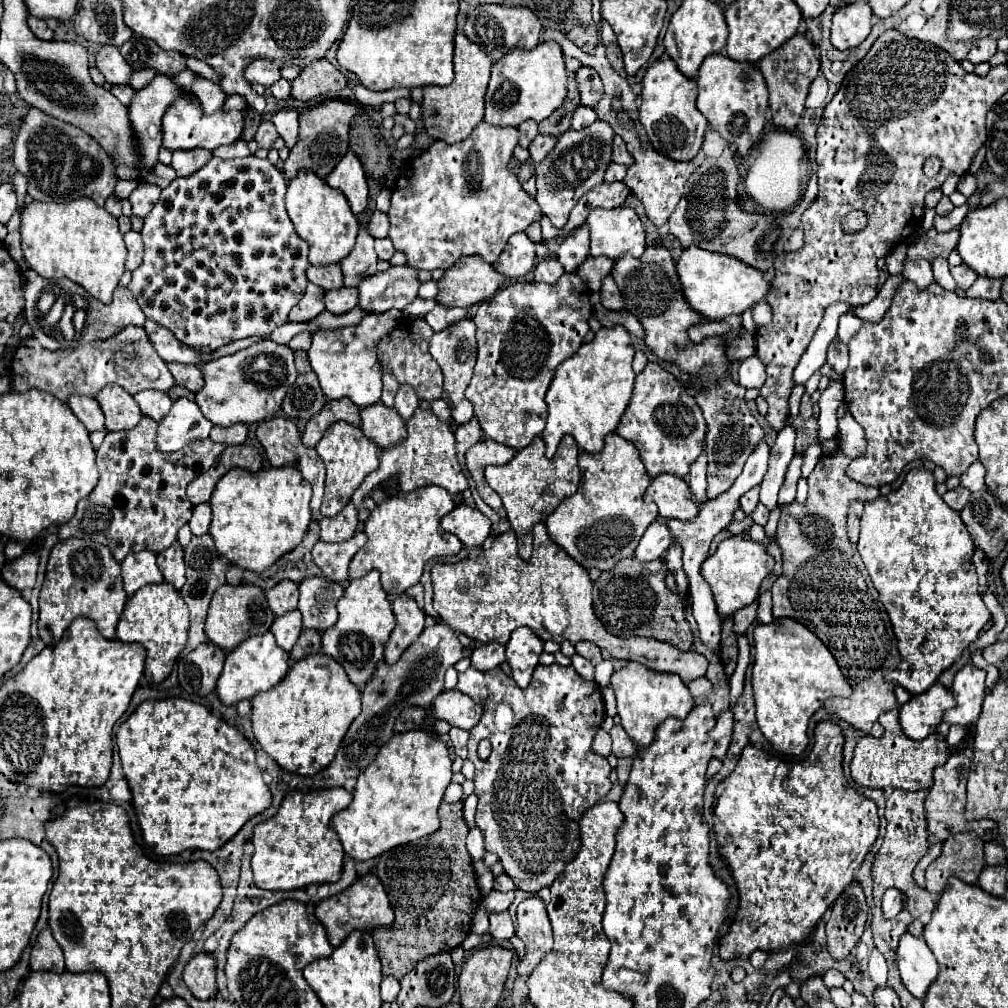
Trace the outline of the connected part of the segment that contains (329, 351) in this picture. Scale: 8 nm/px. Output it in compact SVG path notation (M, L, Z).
M387 310L383 314L367 314L359 324L345 326L337 330L319 330L319 334L311 336L309 362L313 372L319 378L321 390L329 400L351 398L355 406L367 408L381 400L381 370L375 358L375 342L383 330L391 330L395 322L403 320L403 312Z

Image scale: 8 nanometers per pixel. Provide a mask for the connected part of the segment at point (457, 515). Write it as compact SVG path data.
M457 506L453 512L441 518L443 530L455 534L461 538L461 542L469 546L483 546L491 532L491 522L487 516L483 516L477 508L471 506Z

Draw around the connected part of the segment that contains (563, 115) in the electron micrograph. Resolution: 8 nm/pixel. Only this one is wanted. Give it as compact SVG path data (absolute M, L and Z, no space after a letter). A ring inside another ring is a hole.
M575 74L569 78L569 92L567 92L567 102L559 110L555 110L549 118L539 122L539 132L541 134L551 134L551 136L561 136L571 128L571 116L575 108L579 106L579 90L577 90L577 80Z

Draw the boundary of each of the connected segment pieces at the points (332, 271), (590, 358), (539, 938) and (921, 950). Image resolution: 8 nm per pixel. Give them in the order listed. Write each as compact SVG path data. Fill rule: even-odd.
M325 264L325 266L309 266L307 278L321 286L323 290L333 290L343 286L343 272L339 264Z
M611 326L611 328L601 328L591 342L583 344L569 360L559 364L559 370L551 382L551 388L547 390L549 416L547 416L547 426L541 434L547 446L547 454L545 454L547 458L553 458L557 444L565 434L571 434L583 452L599 452L603 448L605 436L615 432L619 418L623 416L631 400L631 390L633 390L633 380L635 380L635 372L631 368L633 354L635 352L633 352L633 342L631 342L629 332L623 326Z
M531 896L517 906L515 934L525 944L525 956L517 964L517 974L531 976L537 964L545 958L545 954L551 952L553 946L551 924L541 898Z
M909 932L903 934L899 940L897 964L905 988L919 1000L939 976L937 960L925 946L925 940L921 936L911 936Z

